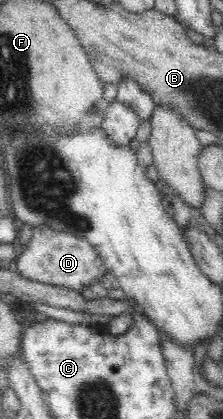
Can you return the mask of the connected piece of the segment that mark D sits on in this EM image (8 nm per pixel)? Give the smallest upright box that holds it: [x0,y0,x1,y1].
[17,226,107,291]

